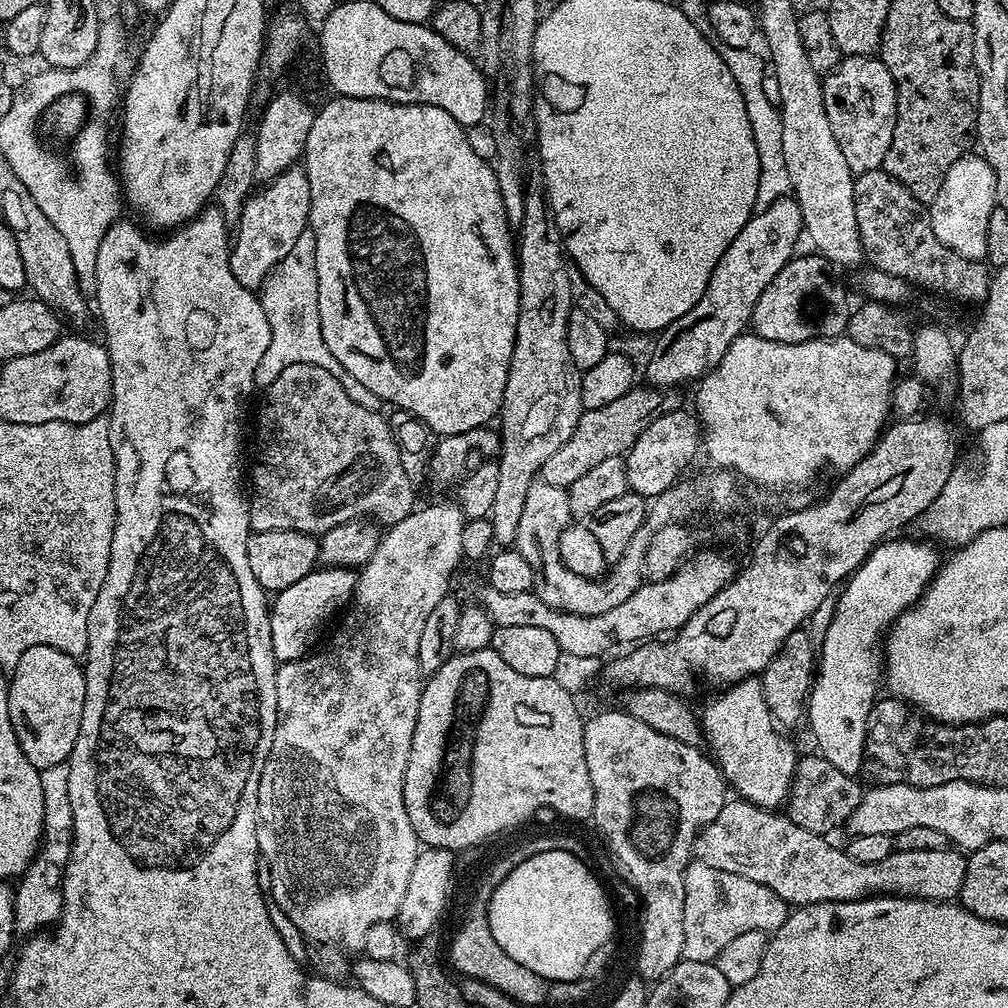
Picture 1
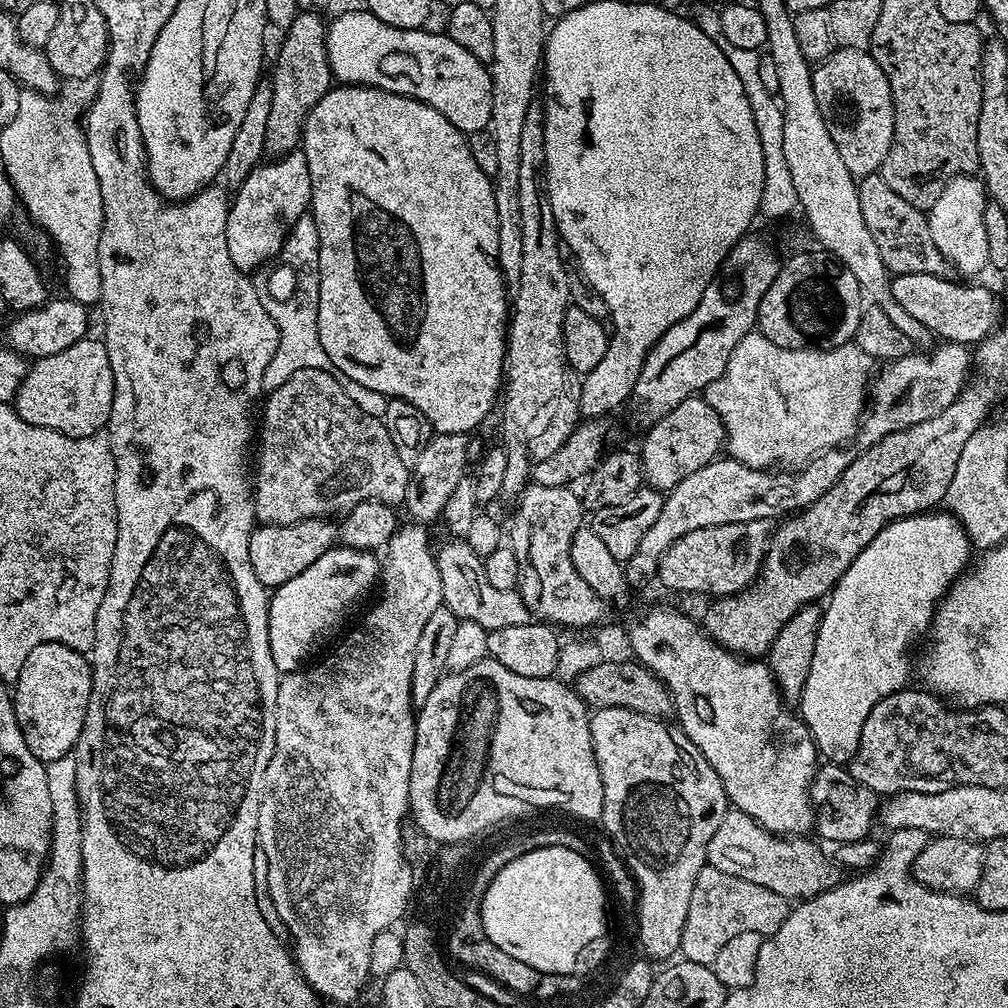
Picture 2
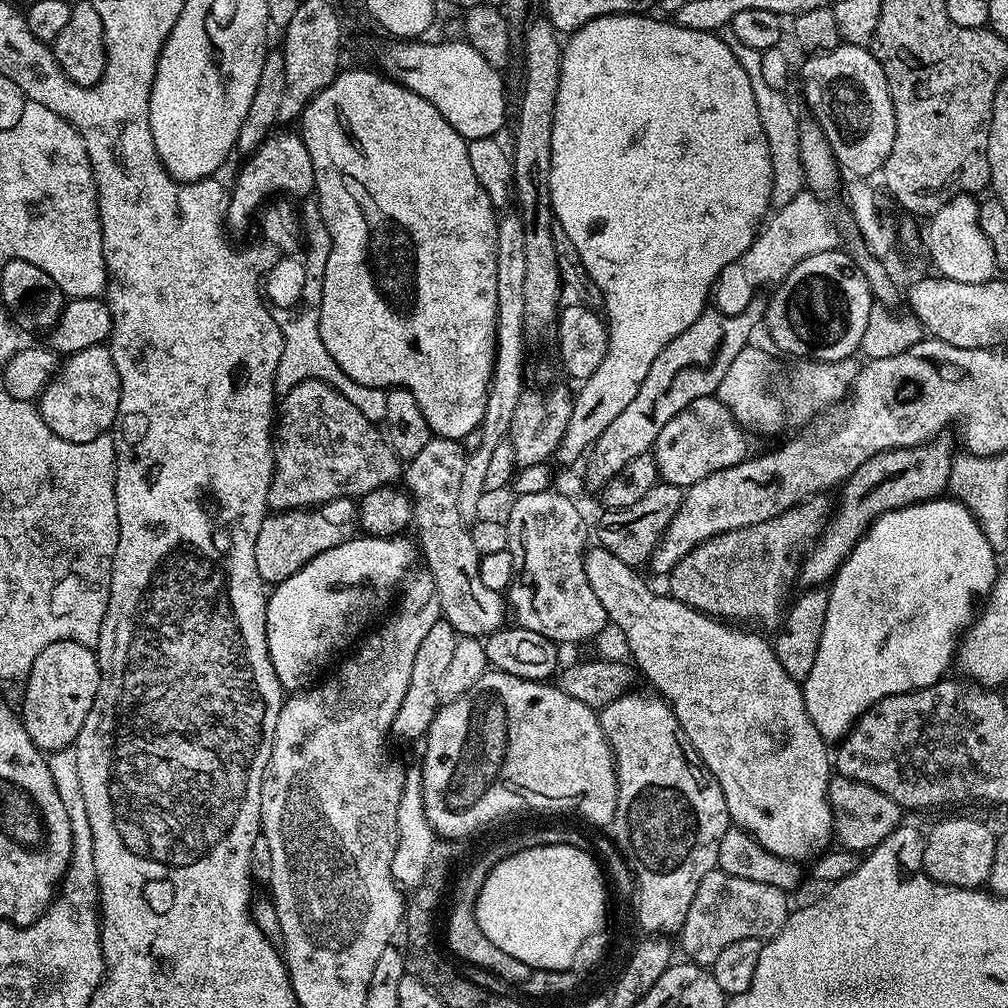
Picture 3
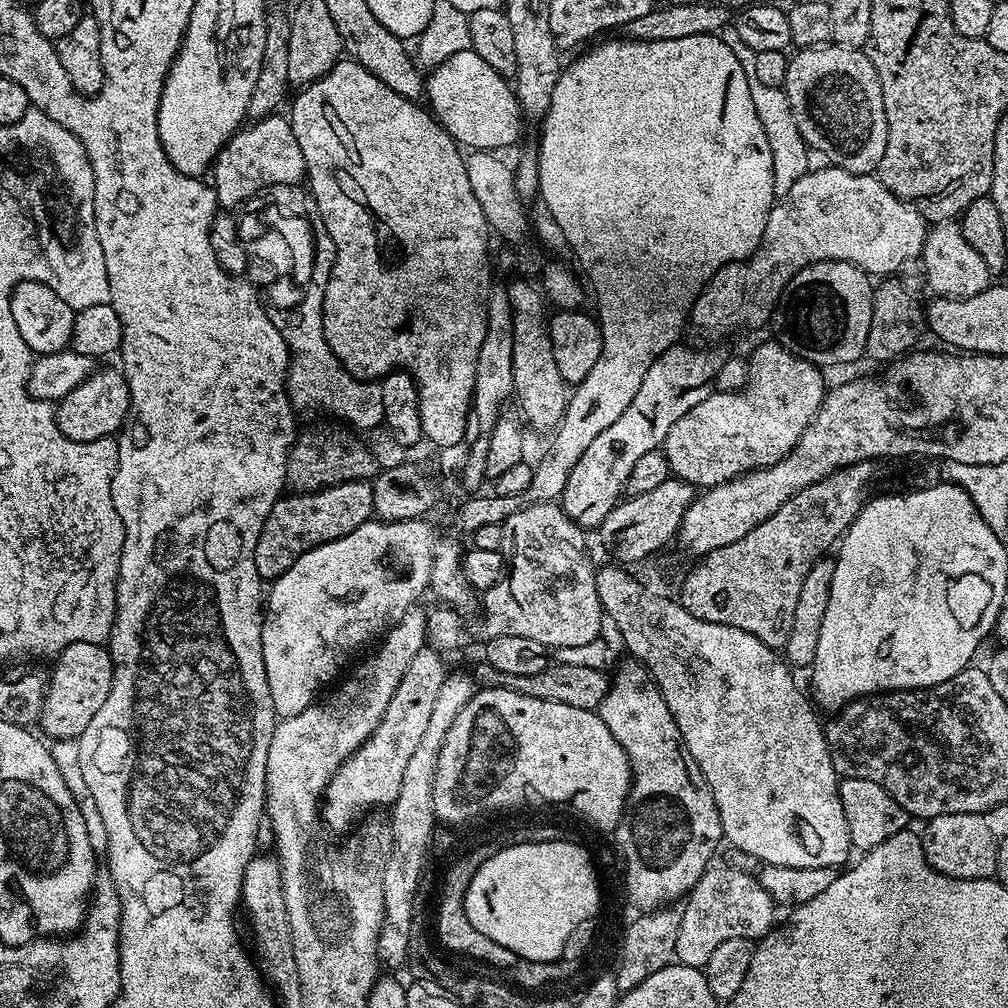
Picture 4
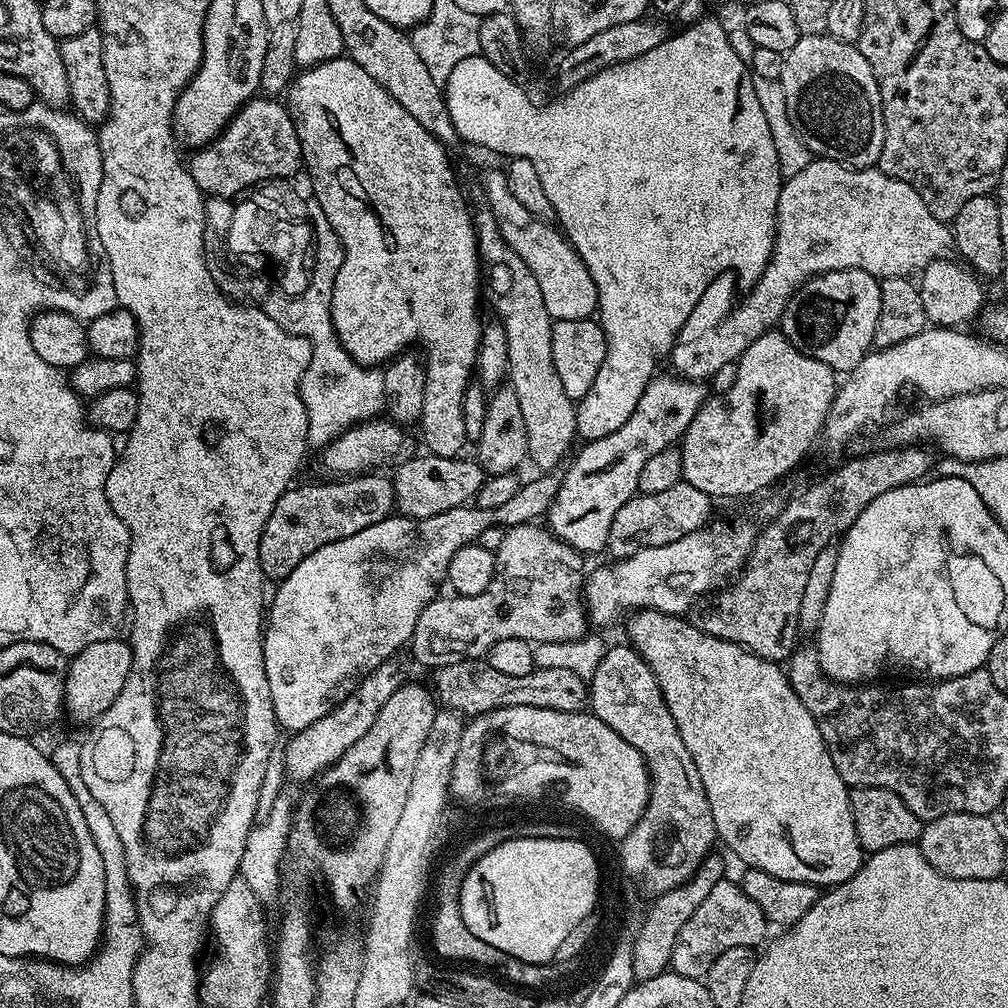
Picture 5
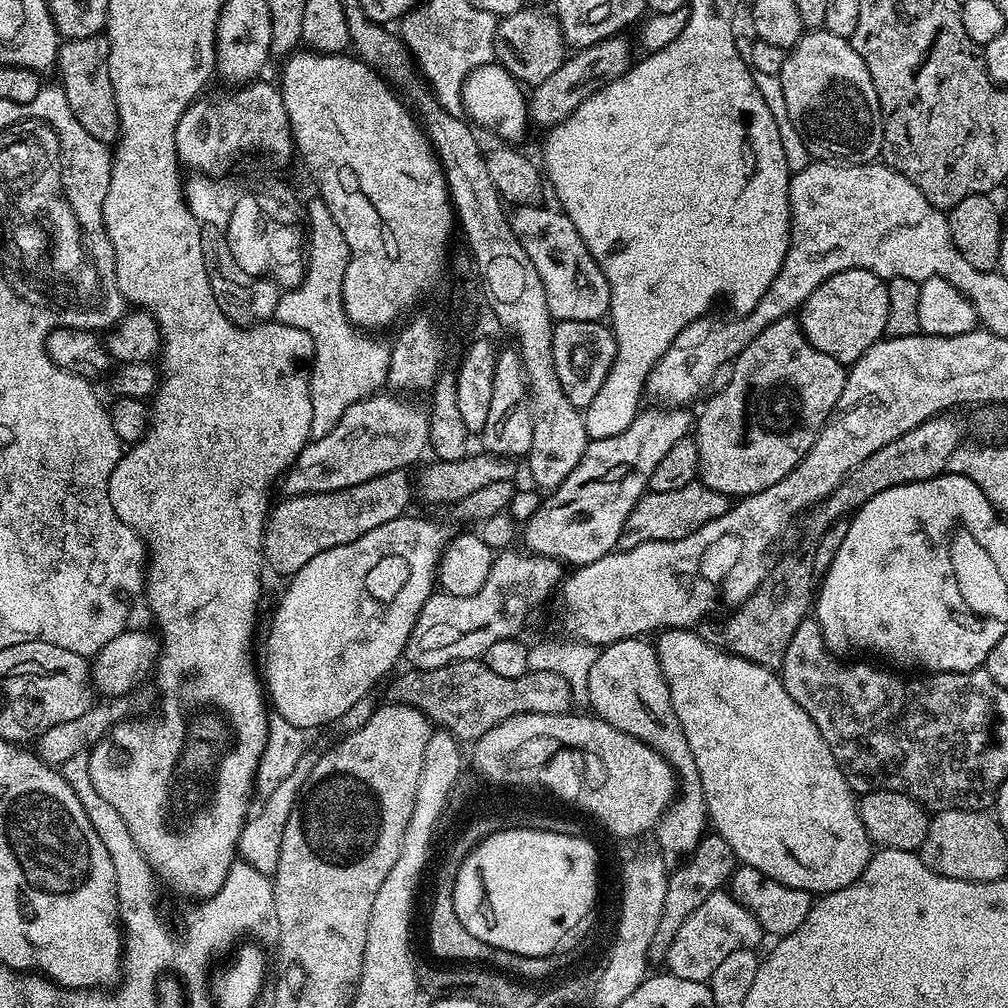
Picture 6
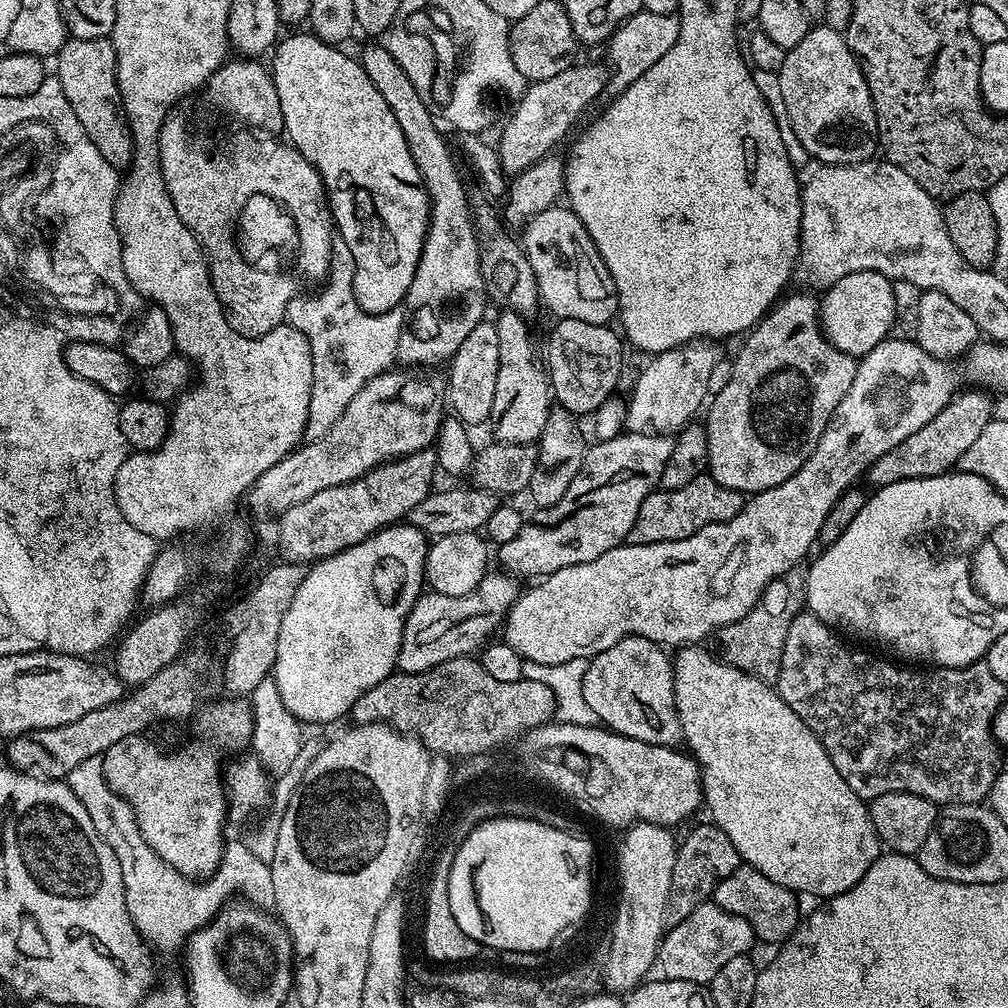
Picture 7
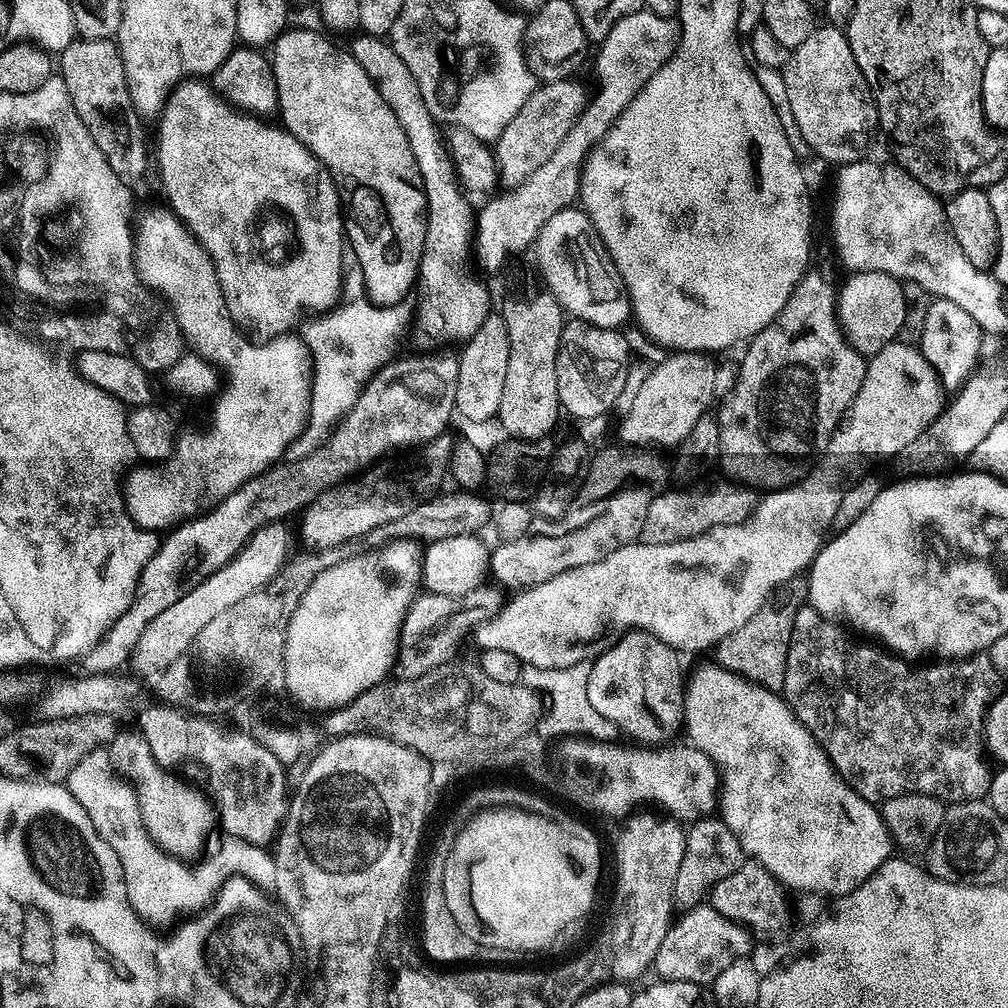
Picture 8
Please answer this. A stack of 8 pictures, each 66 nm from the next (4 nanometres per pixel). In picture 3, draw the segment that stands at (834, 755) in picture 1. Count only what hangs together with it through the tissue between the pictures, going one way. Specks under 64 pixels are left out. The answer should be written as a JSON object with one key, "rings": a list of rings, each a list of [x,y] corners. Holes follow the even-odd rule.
{"rings":[[[937,498],[921,504],[911,504],[898,510],[890,510],[876,517],[860,541],[852,547],[852,552],[844,560],[844,565],[836,571],[828,593],[828,609],[826,610],[826,626],[822,626],[822,642],[818,642],[818,658],[814,658],[814,666],[810,666],[810,674],[802,681],[806,710],[810,714],[810,722],[818,726],[818,734],[826,742],[839,742],[852,731],[860,715],[868,708],[873,708],[882,698],[892,695],[897,690],[915,690],[928,688],[945,679],[948,667],[953,667],[954,657],[960,643],[962,633],[971,625],[977,611],[976,599],[987,597],[996,584],[998,567],[996,568],[997,549],[986,542],[986,534],[978,526],[978,522],[970,514],[965,504],[955,498]]]}

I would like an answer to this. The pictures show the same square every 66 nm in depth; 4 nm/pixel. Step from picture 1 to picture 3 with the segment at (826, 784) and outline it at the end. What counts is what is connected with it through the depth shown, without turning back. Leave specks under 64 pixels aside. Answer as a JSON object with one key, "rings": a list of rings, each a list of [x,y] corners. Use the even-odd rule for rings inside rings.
{"rings":[[[839,774],[833,775],[828,782],[828,804],[832,808],[832,823],[834,825],[834,836],[837,841],[848,851],[857,854],[867,854],[883,845],[884,841],[891,837],[892,831],[899,828],[902,823],[902,809],[898,802],[894,802],[894,798],[890,798],[886,794],[882,794],[882,790],[878,790],[874,786],[870,786],[866,782],[858,782],[851,780]]]}

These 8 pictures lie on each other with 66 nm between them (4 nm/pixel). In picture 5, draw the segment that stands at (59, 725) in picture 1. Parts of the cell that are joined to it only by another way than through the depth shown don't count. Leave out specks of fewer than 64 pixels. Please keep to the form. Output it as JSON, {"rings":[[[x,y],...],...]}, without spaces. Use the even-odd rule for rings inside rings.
{"rings":[[[113,638],[94,642],[86,650],[71,657],[64,683],[64,707],[66,716],[85,726],[91,725],[118,698],[122,686],[126,686],[132,665],[132,645],[127,639]]]}

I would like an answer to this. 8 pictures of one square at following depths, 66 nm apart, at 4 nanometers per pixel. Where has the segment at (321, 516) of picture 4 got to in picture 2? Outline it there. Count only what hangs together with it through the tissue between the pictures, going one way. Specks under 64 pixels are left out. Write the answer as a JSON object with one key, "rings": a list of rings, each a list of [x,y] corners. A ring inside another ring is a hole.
{"rings":[[[331,519],[303,520],[297,524],[260,524],[248,535],[250,566],[265,588],[274,590],[297,574],[302,574],[306,566],[318,562],[322,554],[333,548],[338,540],[338,528]]]}

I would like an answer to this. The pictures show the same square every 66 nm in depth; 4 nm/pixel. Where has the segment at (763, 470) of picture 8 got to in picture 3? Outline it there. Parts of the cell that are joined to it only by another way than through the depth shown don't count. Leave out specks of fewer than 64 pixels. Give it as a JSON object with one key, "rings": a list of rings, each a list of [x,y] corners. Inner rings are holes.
{"rings":[[[715,395],[694,398],[686,410],[674,414],[654,445],[656,470],[659,479],[686,490],[694,482],[700,482],[710,474],[729,468],[749,459],[749,433],[730,414],[730,410]]]}

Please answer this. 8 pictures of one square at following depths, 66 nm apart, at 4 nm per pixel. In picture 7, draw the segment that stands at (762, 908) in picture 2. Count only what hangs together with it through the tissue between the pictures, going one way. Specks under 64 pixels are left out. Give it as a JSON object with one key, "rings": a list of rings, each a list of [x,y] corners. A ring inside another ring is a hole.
{"rings":[[[715,902],[698,906],[678,926],[668,928],[660,948],[656,951],[656,964],[659,975],[666,980],[694,982],[701,986],[711,985],[714,974],[730,962],[730,958],[748,956],[751,953],[754,937],[752,928],[745,920],[722,910]]]}

